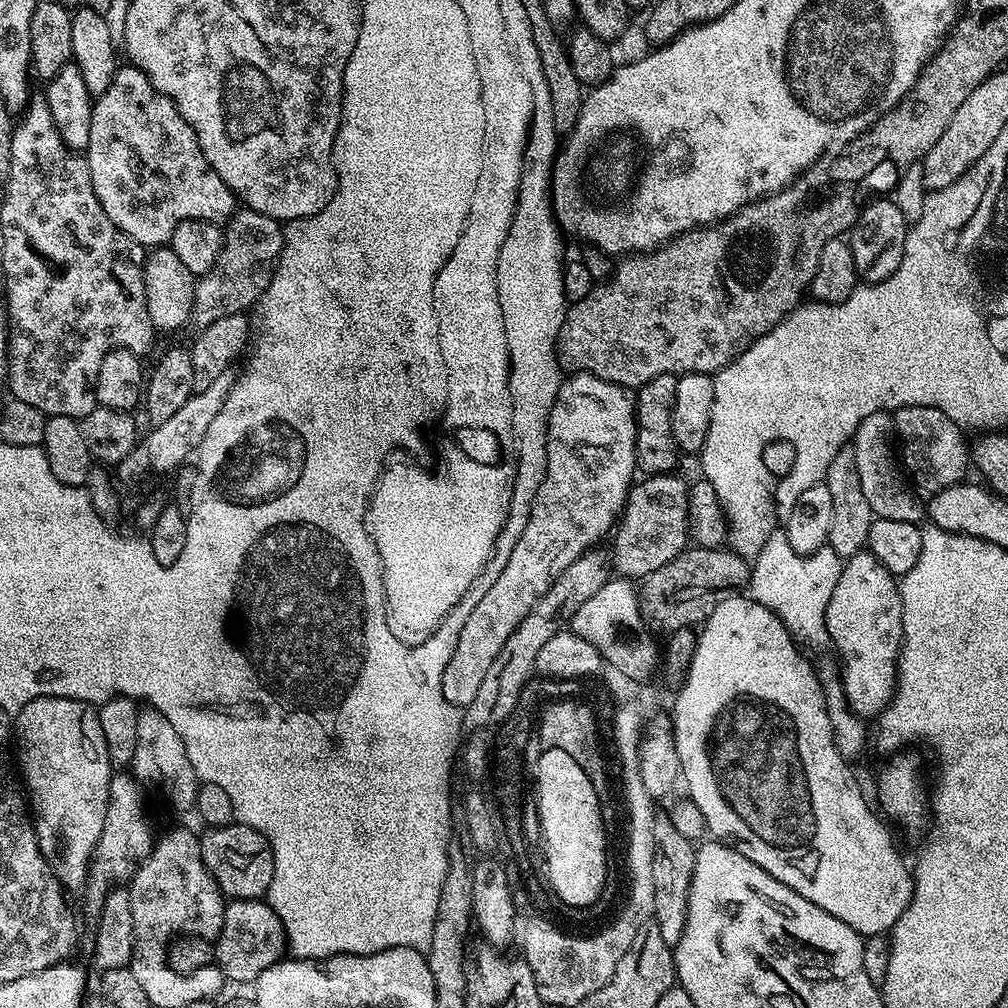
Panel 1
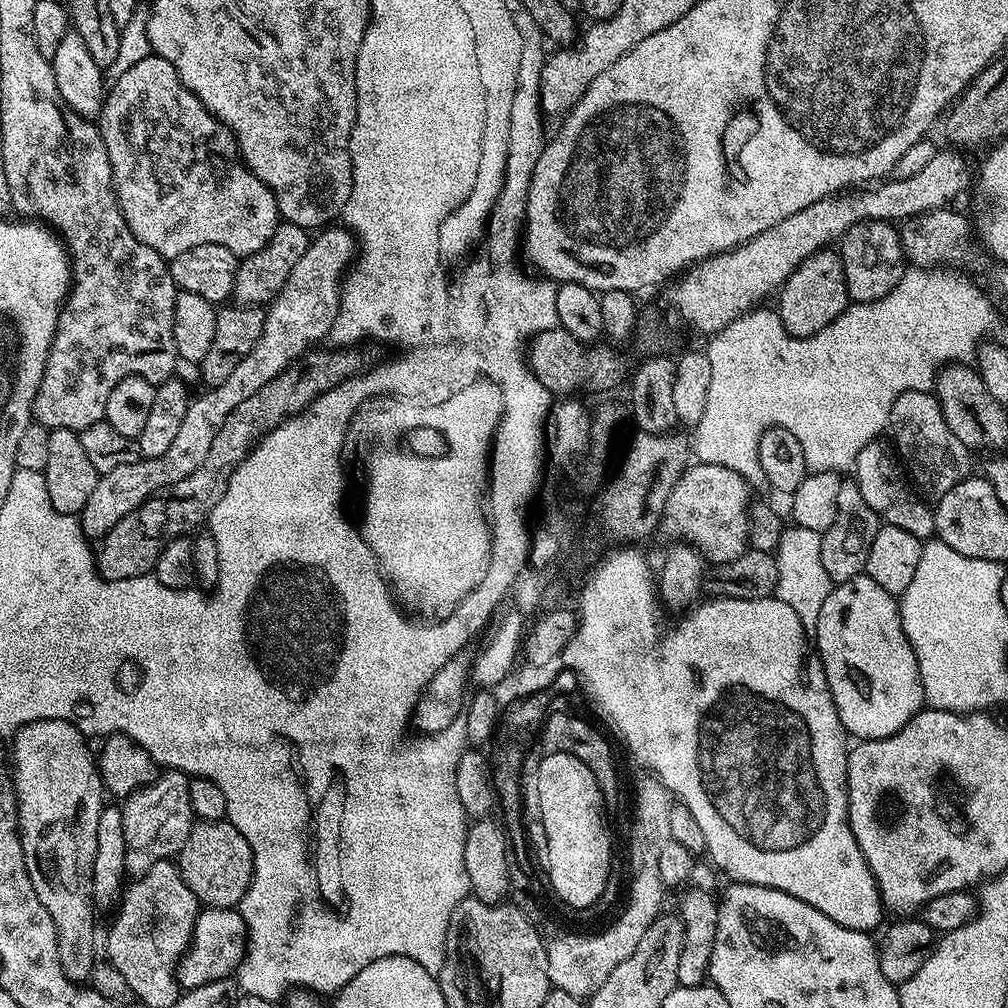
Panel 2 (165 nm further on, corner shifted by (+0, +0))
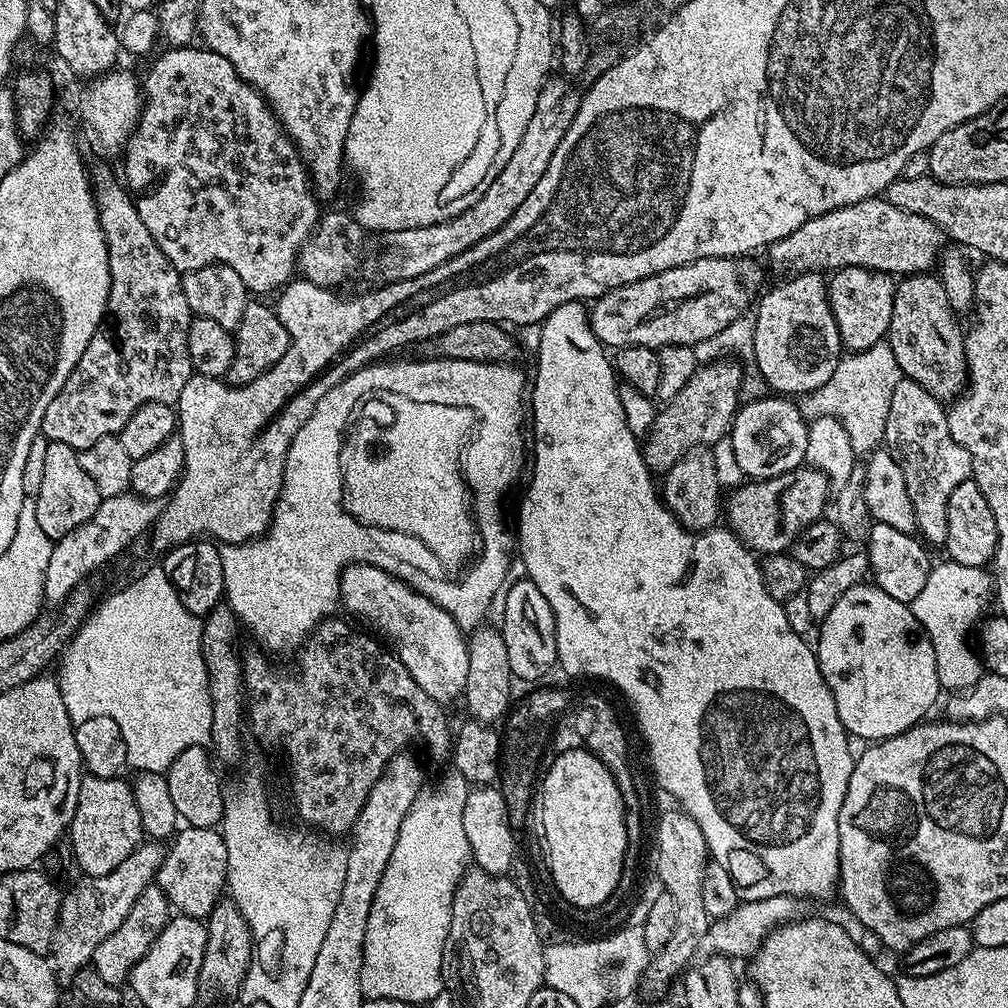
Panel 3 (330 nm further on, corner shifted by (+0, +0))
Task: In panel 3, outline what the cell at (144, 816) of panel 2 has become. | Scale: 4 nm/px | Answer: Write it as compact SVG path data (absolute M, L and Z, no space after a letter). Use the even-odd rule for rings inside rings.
M145 841L110 874L81 877L70 892L68 890L63 895L50 951L53 971L59 981L70 982L80 968L91 963L93 952L99 943L122 926L126 915L138 900L138 895L155 881L157 870L164 861L165 851L163 843Z

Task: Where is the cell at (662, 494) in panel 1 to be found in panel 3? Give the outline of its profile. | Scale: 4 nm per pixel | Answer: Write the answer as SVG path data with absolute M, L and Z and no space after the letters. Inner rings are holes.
M801 466L769 480L744 482L726 500L727 527L735 532L757 554L784 554L792 548L801 533L825 515L824 507L830 504L830 485L826 477L814 467Z

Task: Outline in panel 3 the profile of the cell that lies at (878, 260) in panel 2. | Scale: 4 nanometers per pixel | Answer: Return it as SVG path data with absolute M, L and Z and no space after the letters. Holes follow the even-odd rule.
M842 268L831 273L827 285L828 301L840 331L840 343L849 353L865 352L887 337L897 285L889 273L873 272L871 268Z

